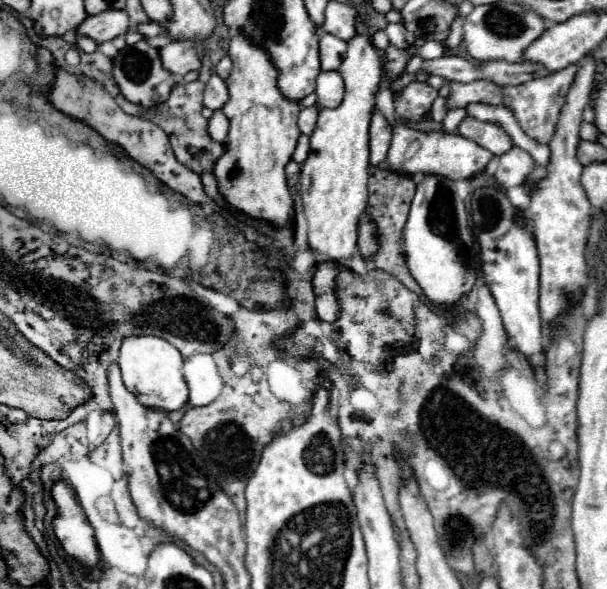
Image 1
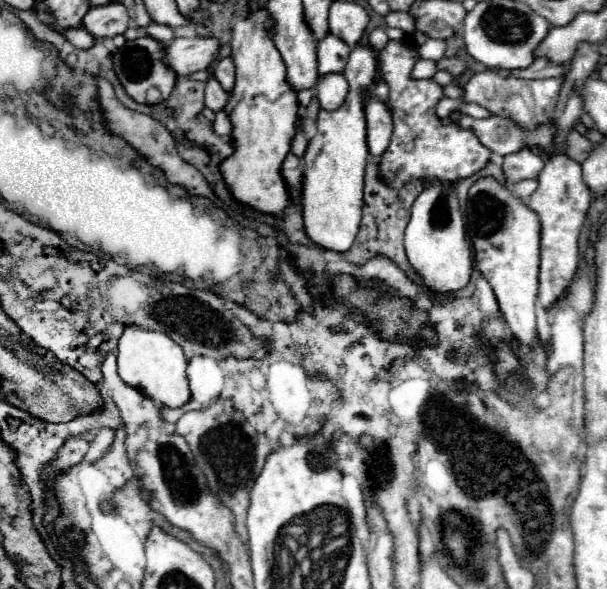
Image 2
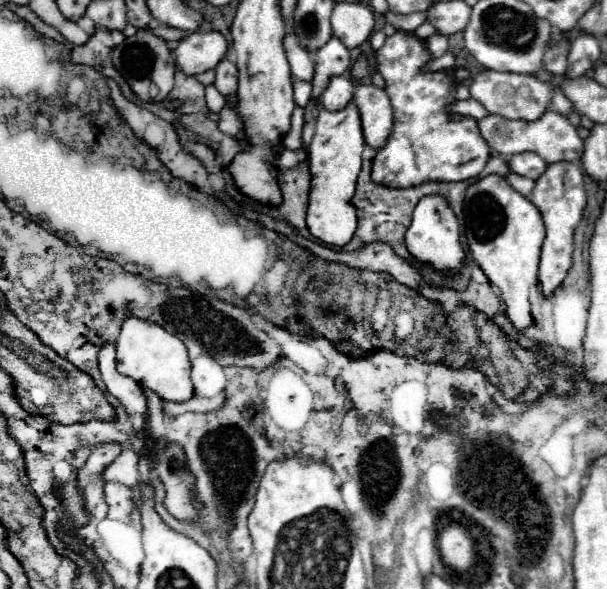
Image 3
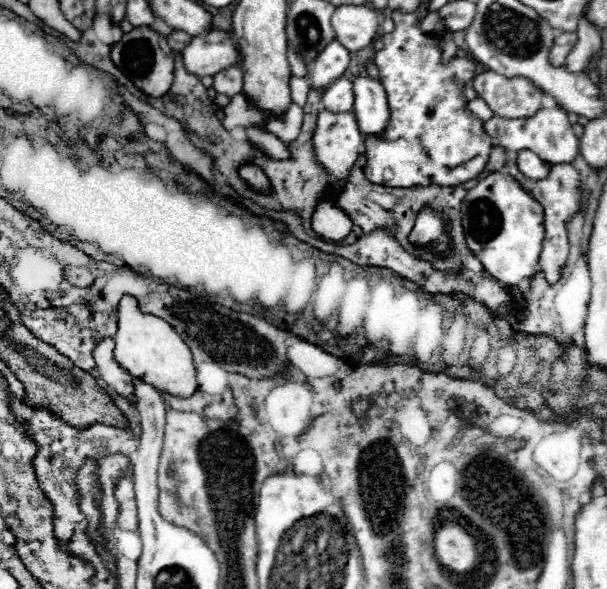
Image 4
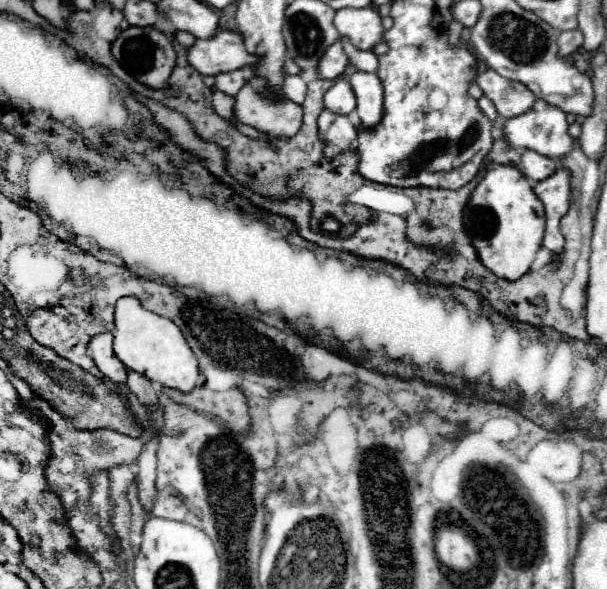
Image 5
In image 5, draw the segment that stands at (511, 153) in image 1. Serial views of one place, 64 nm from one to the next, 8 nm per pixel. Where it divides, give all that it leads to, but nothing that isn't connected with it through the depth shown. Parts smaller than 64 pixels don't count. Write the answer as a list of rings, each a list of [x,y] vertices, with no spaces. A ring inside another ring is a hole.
[[[526,150],[522,154],[522,166],[520,168],[522,168],[522,174],[530,180],[540,182],[540,180],[548,178],[556,170],[556,166],[558,164],[554,160],[546,158],[546,156],[540,156],[534,150]]]

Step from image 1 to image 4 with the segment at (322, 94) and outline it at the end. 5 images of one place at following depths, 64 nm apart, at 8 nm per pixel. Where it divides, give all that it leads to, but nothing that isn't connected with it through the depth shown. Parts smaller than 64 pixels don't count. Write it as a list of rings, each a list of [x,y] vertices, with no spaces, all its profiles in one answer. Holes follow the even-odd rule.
[[[338,78],[334,80],[322,96],[322,104],[330,112],[348,112],[352,110],[354,104],[354,94],[352,94],[352,82],[348,78]]]

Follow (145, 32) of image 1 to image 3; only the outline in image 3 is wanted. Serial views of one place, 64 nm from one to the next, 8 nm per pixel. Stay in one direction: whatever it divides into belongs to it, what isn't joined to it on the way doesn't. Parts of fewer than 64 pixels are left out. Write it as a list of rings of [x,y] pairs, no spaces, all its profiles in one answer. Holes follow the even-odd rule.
[[[160,26],[160,28],[154,28],[152,30],[158,38],[164,38],[166,42],[170,42],[170,40],[180,40],[184,34],[178,30],[178,28],[170,28],[170,26]]]

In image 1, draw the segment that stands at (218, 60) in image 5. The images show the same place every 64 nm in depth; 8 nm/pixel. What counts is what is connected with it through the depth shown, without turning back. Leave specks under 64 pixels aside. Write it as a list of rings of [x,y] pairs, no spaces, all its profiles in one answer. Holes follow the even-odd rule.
[[[190,40],[170,42],[168,46],[160,48],[160,60],[162,60],[162,66],[176,76],[184,76],[190,70],[200,68],[198,48]]]

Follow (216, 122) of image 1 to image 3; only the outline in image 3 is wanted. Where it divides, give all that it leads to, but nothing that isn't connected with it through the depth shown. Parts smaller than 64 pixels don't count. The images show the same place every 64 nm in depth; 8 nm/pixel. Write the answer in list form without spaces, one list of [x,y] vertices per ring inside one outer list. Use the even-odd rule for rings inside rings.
[[[230,98],[230,100],[226,102],[226,106],[220,110],[218,116],[220,116],[218,128],[220,128],[224,134],[228,134],[228,136],[236,136],[238,130],[242,128],[242,122],[240,122],[236,110],[234,110],[234,98]]]

